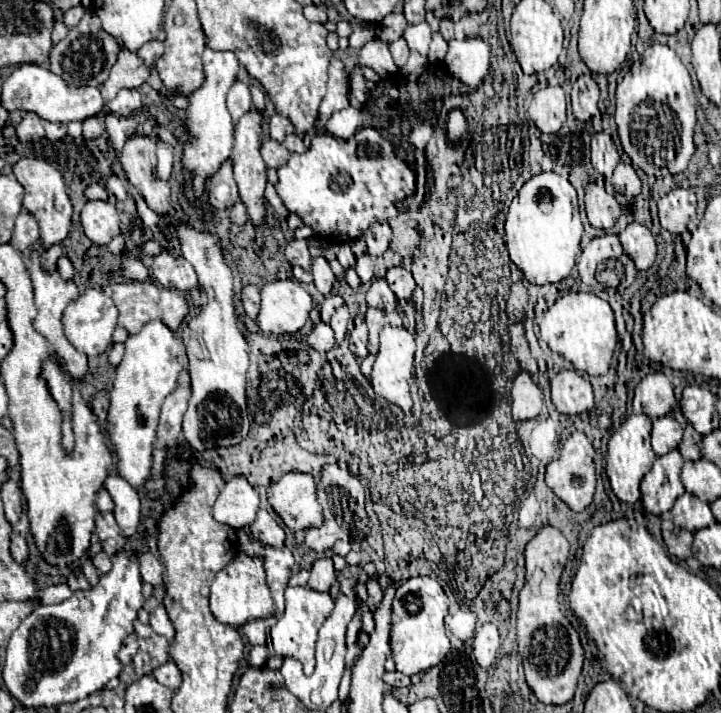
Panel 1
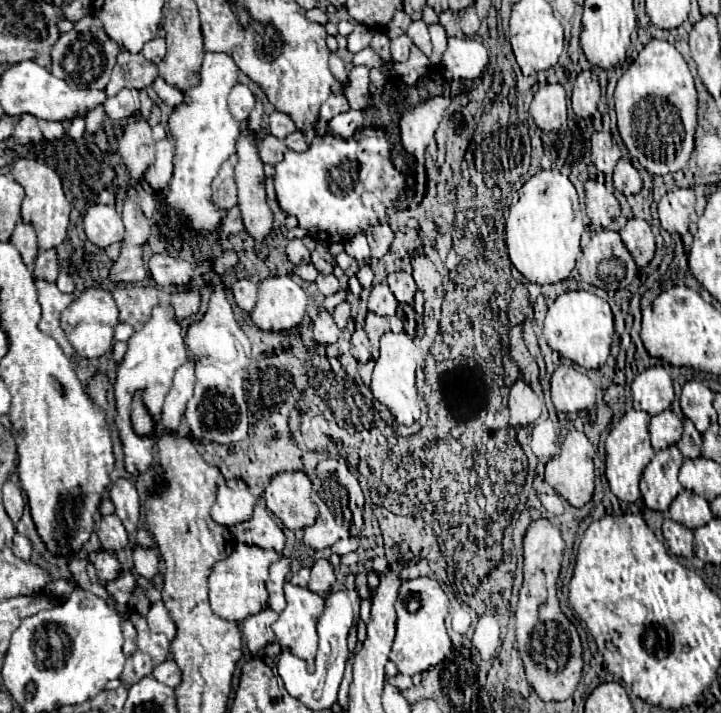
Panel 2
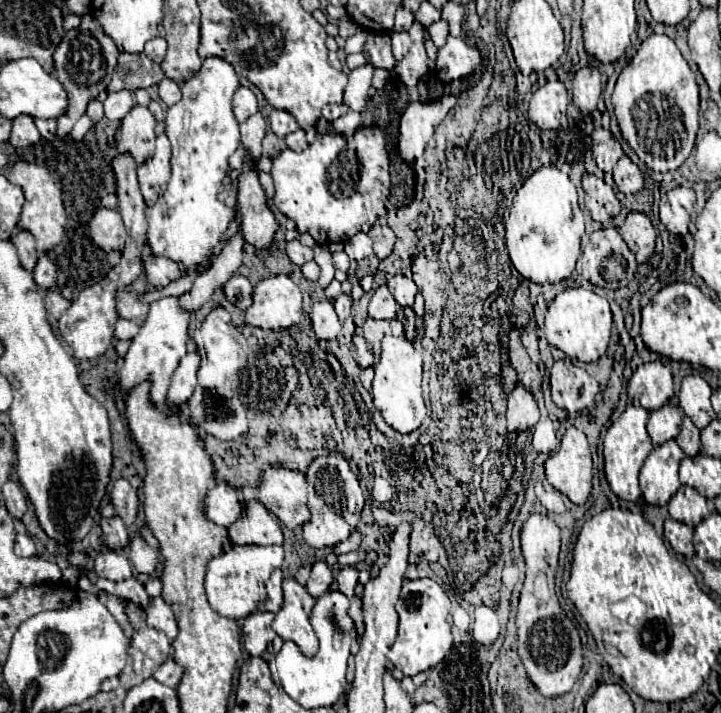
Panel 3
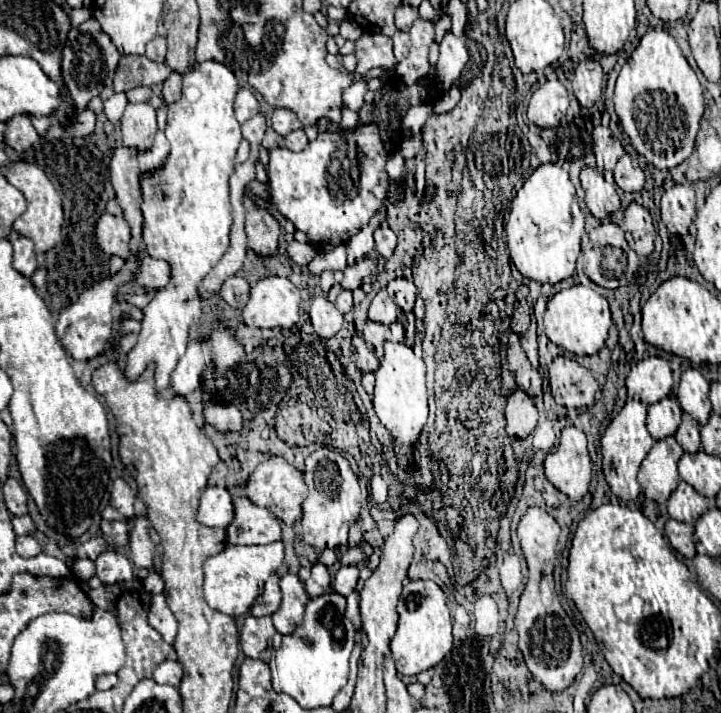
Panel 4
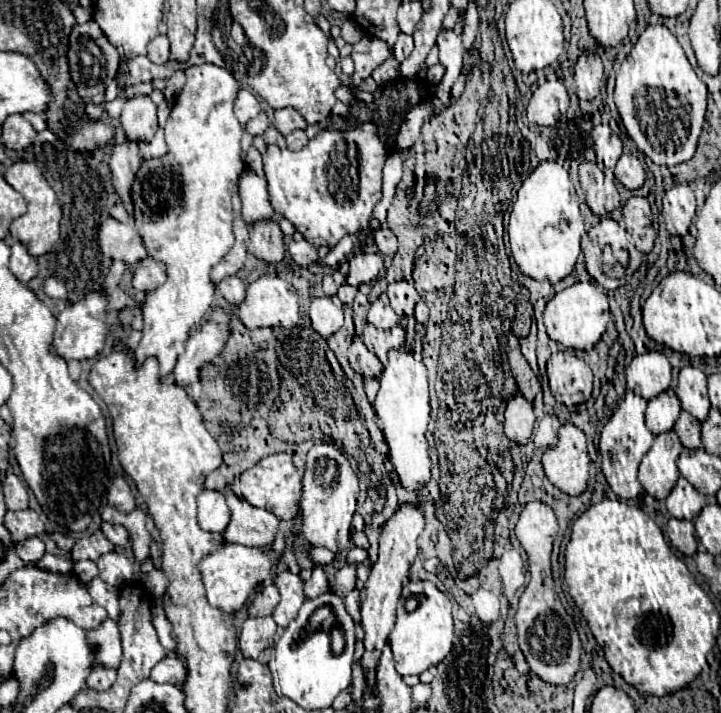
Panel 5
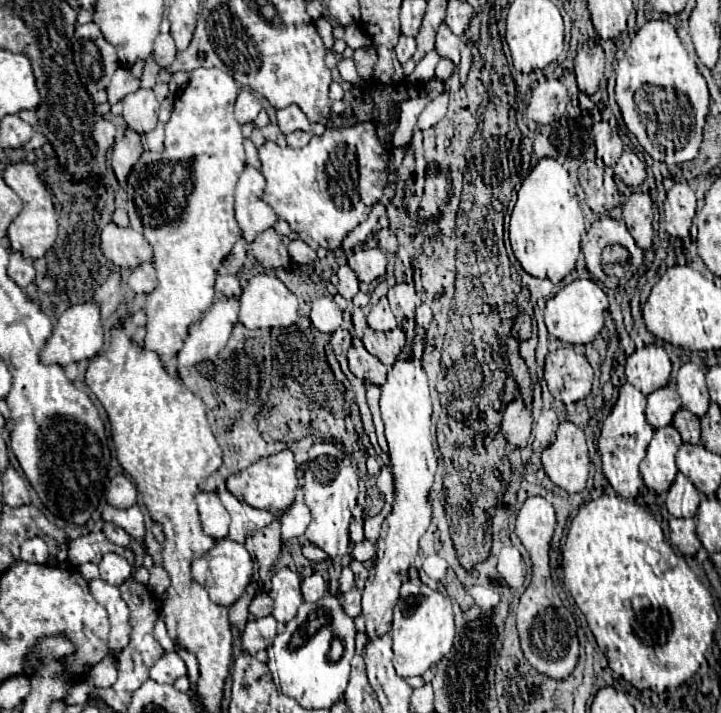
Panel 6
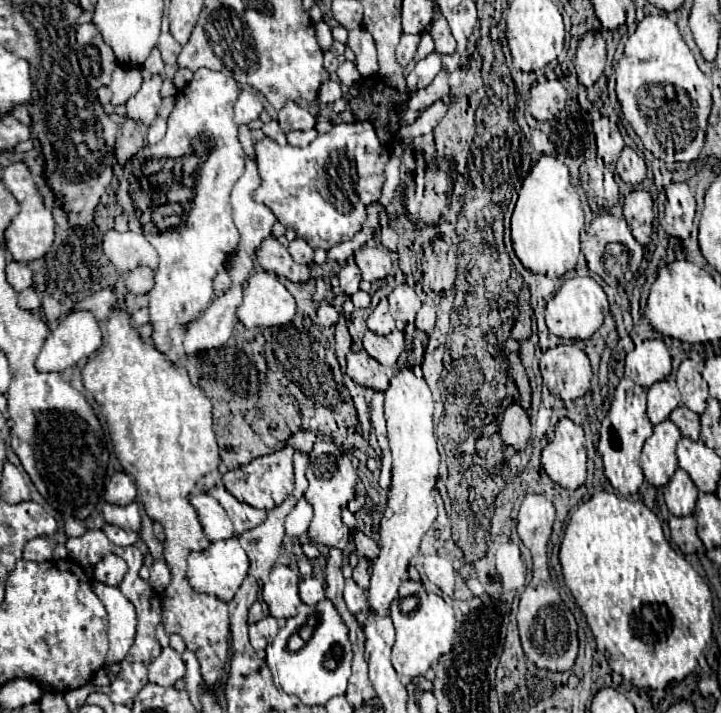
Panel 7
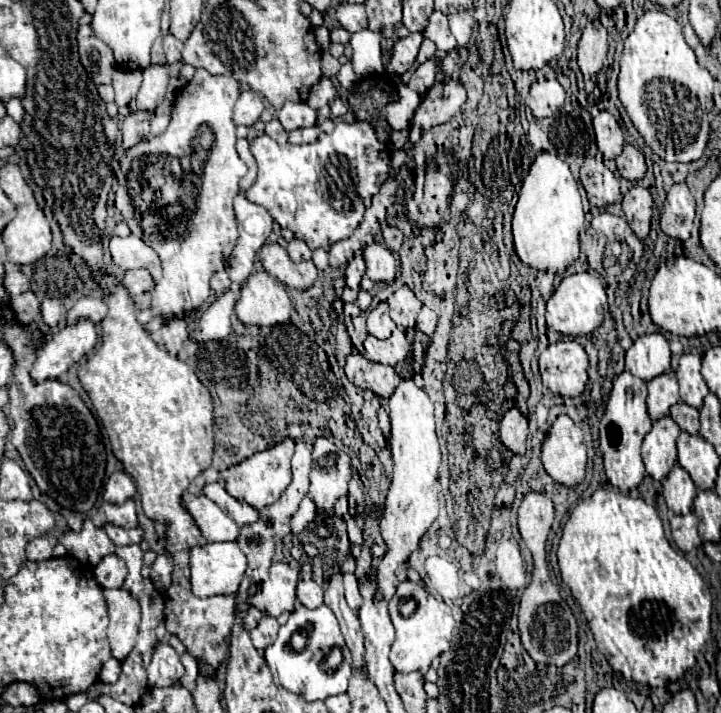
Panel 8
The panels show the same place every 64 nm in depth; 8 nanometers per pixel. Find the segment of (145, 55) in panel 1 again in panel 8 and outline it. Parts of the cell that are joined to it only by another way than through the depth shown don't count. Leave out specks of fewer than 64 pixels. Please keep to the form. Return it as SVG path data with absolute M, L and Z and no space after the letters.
M168 34L164 38L164 54L166 54L166 62L168 64L174 64L182 58L182 48L184 48L184 42L180 42L178 38L174 38L172 34Z

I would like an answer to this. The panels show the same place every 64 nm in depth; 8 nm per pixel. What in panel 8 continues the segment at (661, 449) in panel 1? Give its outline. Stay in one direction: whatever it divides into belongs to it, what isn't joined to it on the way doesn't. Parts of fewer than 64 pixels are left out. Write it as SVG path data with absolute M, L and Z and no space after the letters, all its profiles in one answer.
M664 372L648 382L648 414L658 420L668 414L670 406L680 402L678 380L674 372Z

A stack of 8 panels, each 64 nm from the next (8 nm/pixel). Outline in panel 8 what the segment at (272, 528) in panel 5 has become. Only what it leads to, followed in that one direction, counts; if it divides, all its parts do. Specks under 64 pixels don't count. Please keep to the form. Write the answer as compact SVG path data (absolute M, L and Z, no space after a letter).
M212 482L212 484L206 484L202 488L204 496L214 500L238 526L246 526L246 524L252 524L258 520L258 512L246 504L246 502L238 502L236 498L232 498L218 482Z

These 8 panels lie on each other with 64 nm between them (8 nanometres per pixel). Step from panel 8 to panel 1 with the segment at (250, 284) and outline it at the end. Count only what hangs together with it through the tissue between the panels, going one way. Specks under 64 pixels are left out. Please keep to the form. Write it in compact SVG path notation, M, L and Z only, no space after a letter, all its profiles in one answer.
M274 280L260 290L262 304L256 324L266 334L298 332L310 310L312 298L296 280Z

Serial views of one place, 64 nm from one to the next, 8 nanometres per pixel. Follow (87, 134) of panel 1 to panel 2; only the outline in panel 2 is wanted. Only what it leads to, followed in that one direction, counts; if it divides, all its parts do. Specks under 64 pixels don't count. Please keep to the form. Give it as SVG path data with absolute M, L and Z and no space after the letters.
M102 106L92 108L92 110L86 114L86 132L94 134L94 132L100 128L102 122L104 122L104 108L102 108Z

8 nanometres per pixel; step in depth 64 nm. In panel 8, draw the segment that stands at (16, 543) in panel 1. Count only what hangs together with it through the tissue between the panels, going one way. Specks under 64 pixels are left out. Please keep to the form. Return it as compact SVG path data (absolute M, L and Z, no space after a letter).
M34 538L28 546L26 546L26 556L28 560L32 562L38 562L38 560L48 560L52 558L52 544L48 538Z

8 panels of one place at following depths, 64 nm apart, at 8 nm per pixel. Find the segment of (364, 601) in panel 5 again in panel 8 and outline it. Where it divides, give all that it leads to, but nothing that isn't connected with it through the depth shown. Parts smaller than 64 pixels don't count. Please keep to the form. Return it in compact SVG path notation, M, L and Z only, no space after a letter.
M402 380L396 392L388 398L390 408L390 450L394 460L392 484L386 496L386 508L380 522L382 538L388 546L386 556L382 558L376 570L378 594L390 600L396 592L394 570L408 560L408 556L418 548L418 540L438 518L438 464L440 464L440 446L434 428L434 406L428 394L416 386L414 380Z

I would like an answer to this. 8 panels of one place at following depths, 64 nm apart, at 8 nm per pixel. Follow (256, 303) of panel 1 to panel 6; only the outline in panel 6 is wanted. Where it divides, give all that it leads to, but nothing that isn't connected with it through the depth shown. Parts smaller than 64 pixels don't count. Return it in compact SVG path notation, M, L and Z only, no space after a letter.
M218 276L216 278L216 292L224 294L224 296L234 296L234 294L240 294L242 288L240 288L240 282L236 276Z

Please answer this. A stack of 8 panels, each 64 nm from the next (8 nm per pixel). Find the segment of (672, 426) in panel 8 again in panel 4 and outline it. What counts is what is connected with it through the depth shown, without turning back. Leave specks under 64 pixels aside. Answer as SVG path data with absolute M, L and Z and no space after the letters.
M666 436L654 442L638 472L638 482L646 498L658 504L664 504L668 500L680 480L676 464L682 454L684 450L674 436Z

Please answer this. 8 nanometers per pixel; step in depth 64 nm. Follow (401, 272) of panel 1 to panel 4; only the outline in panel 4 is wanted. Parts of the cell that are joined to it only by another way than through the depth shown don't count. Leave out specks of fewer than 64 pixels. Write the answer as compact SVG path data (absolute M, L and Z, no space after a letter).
M396 278L396 280L388 282L388 294L394 300L394 304L400 306L404 312L412 312L418 290L416 290L414 282L410 282L406 278Z

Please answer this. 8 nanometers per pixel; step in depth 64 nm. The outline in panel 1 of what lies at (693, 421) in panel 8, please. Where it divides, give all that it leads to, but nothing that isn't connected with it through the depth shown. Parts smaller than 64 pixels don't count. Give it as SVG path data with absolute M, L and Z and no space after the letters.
M686 424L682 444L678 446L682 458L684 460L698 460L702 456L700 448L702 448L702 436L692 428L692 424Z

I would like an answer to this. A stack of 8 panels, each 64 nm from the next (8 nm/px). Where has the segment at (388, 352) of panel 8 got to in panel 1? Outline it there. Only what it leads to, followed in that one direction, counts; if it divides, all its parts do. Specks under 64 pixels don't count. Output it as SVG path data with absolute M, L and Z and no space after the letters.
M368 308L368 312L366 312L366 324L368 324L368 332L370 332L368 352L376 354L378 352L378 334L386 326L386 314L380 312L380 310L376 310L376 308Z

